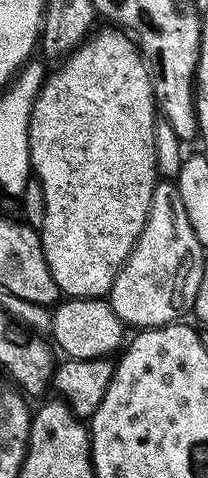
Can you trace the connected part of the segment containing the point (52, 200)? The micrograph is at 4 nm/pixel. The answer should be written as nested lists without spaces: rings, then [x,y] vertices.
[[[116,28],[98,29],[89,35],[88,39],[81,43],[72,54],[68,55],[60,63],[57,71],[50,73],[41,85],[39,96],[33,105],[31,112],[31,124],[29,125],[29,151],[31,152],[31,164],[33,174],[43,184],[43,196],[45,197],[45,219],[39,227],[43,252],[47,260],[47,268],[55,280],[62,295],[71,298],[105,298],[109,289],[113,287],[115,276],[121,270],[121,265],[132,252],[133,245],[143,232],[145,221],[149,215],[149,205],[153,190],[157,187],[159,175],[155,164],[155,124],[159,117],[157,102],[153,98],[153,79],[151,71],[136,42],[123,30]]]

